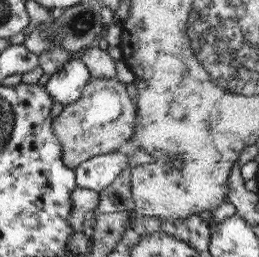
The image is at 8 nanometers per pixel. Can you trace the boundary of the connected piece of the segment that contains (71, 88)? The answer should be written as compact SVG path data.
M70 58L59 71L50 75L43 87L54 103L65 106L80 97L84 84L90 79L84 63L80 59Z

